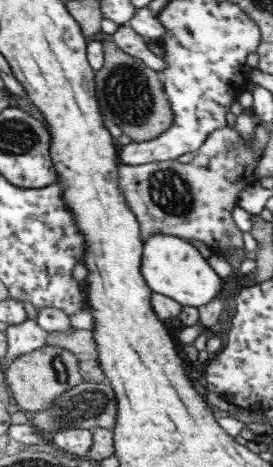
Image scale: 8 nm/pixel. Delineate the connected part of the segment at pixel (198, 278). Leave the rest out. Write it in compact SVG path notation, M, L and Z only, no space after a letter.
M157 234L142 242L140 272L152 293L167 296L181 304L198 308L211 301L220 290L221 279L196 248L177 236Z

